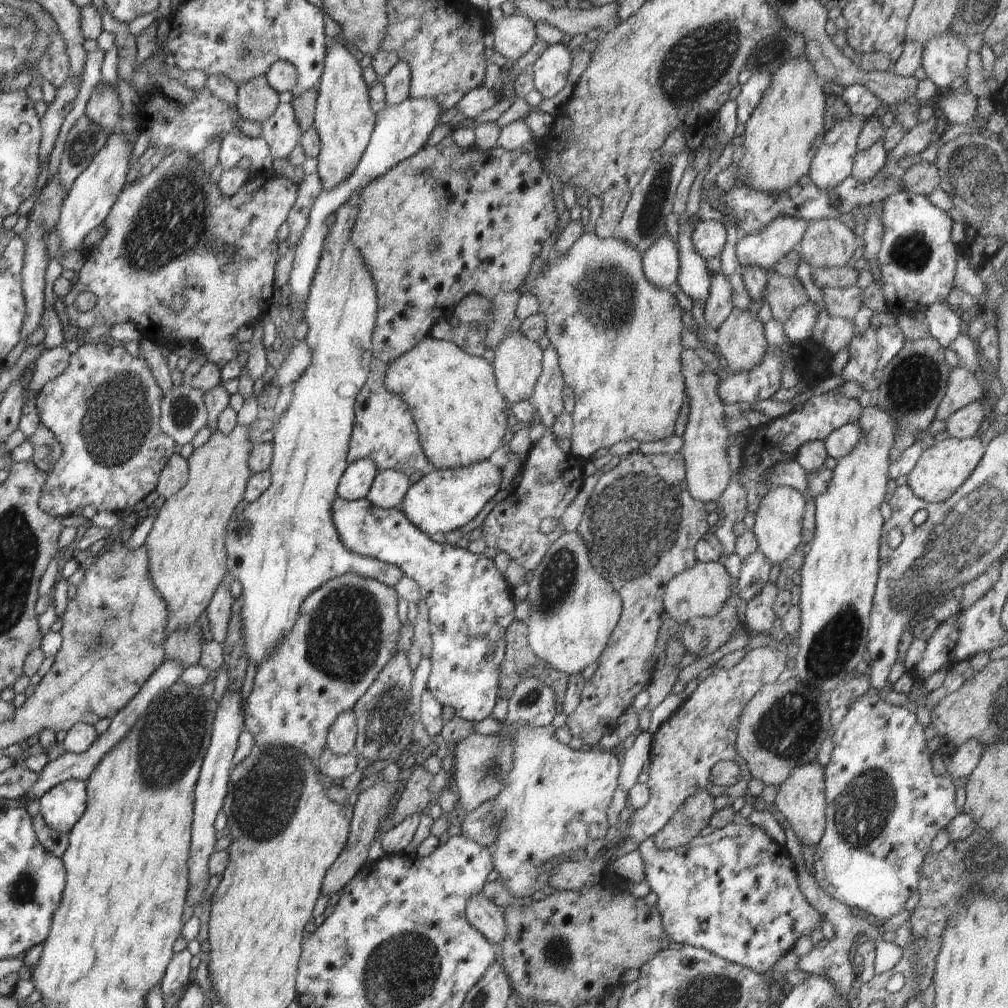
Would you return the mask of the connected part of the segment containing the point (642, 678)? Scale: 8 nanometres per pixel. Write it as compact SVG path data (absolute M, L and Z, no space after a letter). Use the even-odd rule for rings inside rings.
M634 451L622 457L620 463L604 473L594 486L576 531L588 547L594 568L619 594L622 608L620 618L598 657L594 675L585 680L580 703L574 712L566 715L565 724L572 736L583 740L585 747L596 749L603 736L614 732L616 720L628 706L632 706L635 696L647 688L654 671L652 652L656 648L661 626L660 616L665 612L663 596L666 583L698 562L695 546L702 536L709 532L706 521L708 515L705 504L689 493L685 460L680 452L671 456L644 455Z

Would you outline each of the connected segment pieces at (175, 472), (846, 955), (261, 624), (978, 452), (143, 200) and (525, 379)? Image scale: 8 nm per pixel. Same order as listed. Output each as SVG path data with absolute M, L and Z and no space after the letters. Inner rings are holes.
M174 453L161 470L155 490L165 499L174 496L184 488L189 475L189 464L182 454Z
M786 822L784 829L786 835L786 841L784 846L791 854L793 861L795 862L797 879L802 894L806 897L806 900L823 916L824 921L830 922L835 930L835 937L828 942L827 946L823 949L815 949L810 951L807 955L802 955L797 962L797 968L807 974L817 974L825 976L832 981L832 984L845 996L854 982L855 976L853 968L850 962L850 952L853 944L858 939L866 939L875 943L880 938L876 924L869 924L866 919L854 916L843 902L832 898L820 885L814 880L814 876L806 870L804 865L804 859L800 849L800 844L797 838L797 834L788 826Z
M363 188L356 189L352 192L348 201L344 202L338 207L335 215L336 219L334 223L329 226L328 234L323 240L321 257L310 283L309 293L305 300L304 316L303 318L308 324L308 333L305 336L305 341L311 350L311 363L306 369L306 372L295 382L294 395L291 399L291 403L288 408L281 414L280 418L274 420L275 427L273 429L273 459L271 467L269 468L271 474L272 484L270 488L266 489L264 495L259 496L258 500L253 503L249 503L243 512L236 516L238 512L234 512L232 518L228 521L225 530L225 549L227 552L226 570L233 576L234 580L238 579L242 584L242 598L243 607L241 608L241 615L243 618L243 630L245 632L245 651L249 662L252 661L257 666L261 665L261 662L269 655L270 651L273 651L274 647L277 647L279 640L290 632L293 628L298 611L300 610L302 602L306 600L306 597L314 592L318 587L321 587L327 580L331 578L346 574L356 573L357 575L371 578L381 582L382 584L394 587L395 584L405 575L397 566L384 561L376 560L372 557L362 556L358 553L350 552L340 540L336 527L332 522L331 506L334 499L337 497L337 486L341 476L347 467L347 452L349 449L349 442L351 439L351 432L354 426L354 403L358 392L364 383L366 382L368 373L370 372L370 360L372 360L372 337L375 332L375 326L377 321L377 290L375 282L368 272L367 266L364 264L361 252L350 242L350 233L354 228L355 219L358 216L360 207L363 205L363 198L361 197Z
M977 436L969 439L948 437L922 451L919 462L907 474L907 485L918 498L927 503L946 501L964 484L983 454L984 447Z
M174 151L164 158L155 160L154 168L149 174L127 184L122 189L120 196L117 198L117 202L114 203L114 206L111 206L110 212L101 224L106 231L106 235L97 245L91 246L85 252L84 265L77 275L79 280L78 289L62 298L70 324L89 330L92 326L102 324L103 322L114 326L118 323L132 321L139 328L142 337L151 341L160 342L160 340L166 340L166 342L174 342L174 340L178 340L178 342L182 342L182 340L189 340L190 343L196 346L197 351L205 355L208 361L213 362L221 369L227 362L236 359L239 354L241 342L235 339L235 332L244 325L252 326L260 318L266 316L270 308L275 289L274 266L276 266L276 262L281 257L278 255L279 241L276 234L278 234L278 228L284 222L287 222L288 213L297 199L297 190L298 184L293 183L287 177L278 176L273 173L266 174L262 170L255 170L250 174L248 182L244 184L240 191L231 197L224 196L219 186L210 179L210 174L204 170L203 164L198 162L196 156L193 157L184 151ZM78 290L82 292L84 290L86 292L90 291L96 296L96 304L91 310L81 312L78 309L75 303ZM175 296L185 299L184 308L180 312L177 312L177 314L168 314L166 308L168 308Z
M520 331L509 332L498 343L493 350L494 359L491 362L495 370L497 389L505 402L510 402L512 405L520 401L528 401L535 391L535 384L542 372L543 350Z

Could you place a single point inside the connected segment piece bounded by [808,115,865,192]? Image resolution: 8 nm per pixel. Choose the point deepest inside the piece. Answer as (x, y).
(832, 163)

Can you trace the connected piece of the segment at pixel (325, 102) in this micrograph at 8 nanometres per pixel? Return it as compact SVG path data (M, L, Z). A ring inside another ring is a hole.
M338 36L334 37L327 47L323 73L318 82L313 122L321 140L316 173L324 191L331 191L354 172L376 124L359 61L354 57L353 49L348 45L339 44L338 40Z

